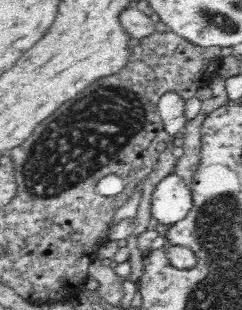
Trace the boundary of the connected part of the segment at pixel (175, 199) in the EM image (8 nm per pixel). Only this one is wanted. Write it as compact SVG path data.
M171 172L155 187L150 214L153 224L173 224L184 220L192 210L191 187L181 176Z

